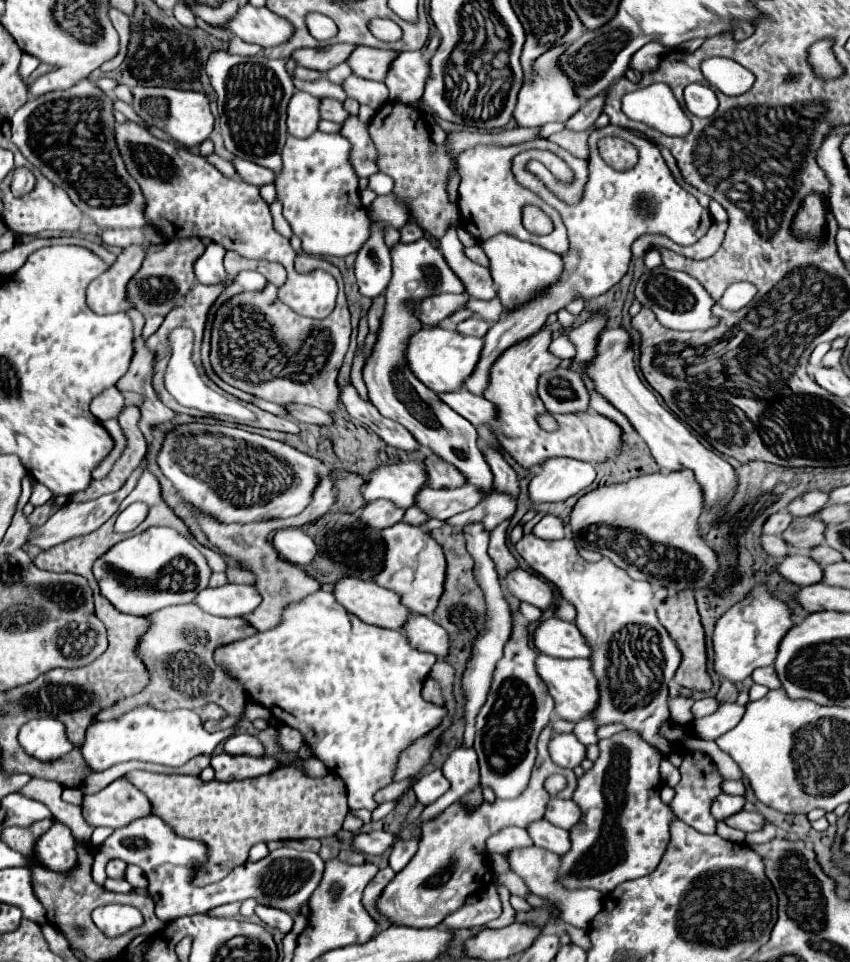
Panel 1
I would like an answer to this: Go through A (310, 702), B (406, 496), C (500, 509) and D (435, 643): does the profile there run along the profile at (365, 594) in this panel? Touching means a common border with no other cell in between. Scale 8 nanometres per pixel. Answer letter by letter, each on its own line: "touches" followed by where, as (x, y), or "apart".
A: touches (359, 617)
B: apart
C: apart
D: touches (405, 622)

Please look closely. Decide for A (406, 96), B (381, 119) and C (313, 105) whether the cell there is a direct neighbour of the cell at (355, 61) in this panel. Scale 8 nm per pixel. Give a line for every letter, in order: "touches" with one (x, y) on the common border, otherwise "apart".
A: touches (391, 66)
B: apart
C: apart

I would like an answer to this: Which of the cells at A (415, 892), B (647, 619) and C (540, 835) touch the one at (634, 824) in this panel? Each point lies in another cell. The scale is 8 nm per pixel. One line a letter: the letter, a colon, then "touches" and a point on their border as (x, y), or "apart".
A: touches (575, 788)
B: touches (645, 740)
C: touches (569, 845)

